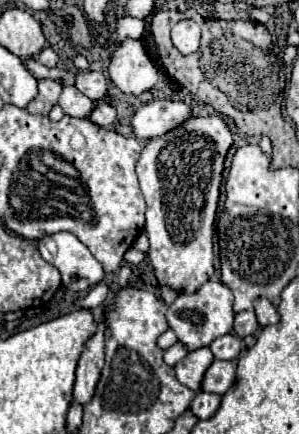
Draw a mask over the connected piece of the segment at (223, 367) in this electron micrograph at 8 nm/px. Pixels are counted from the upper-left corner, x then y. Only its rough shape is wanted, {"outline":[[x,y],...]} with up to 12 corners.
{"outline":[[213,360],[201,390],[225,394],[235,384],[237,360]]}

